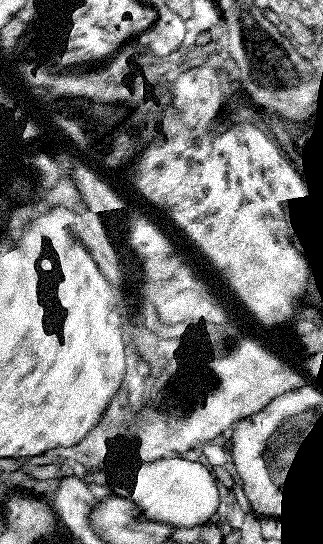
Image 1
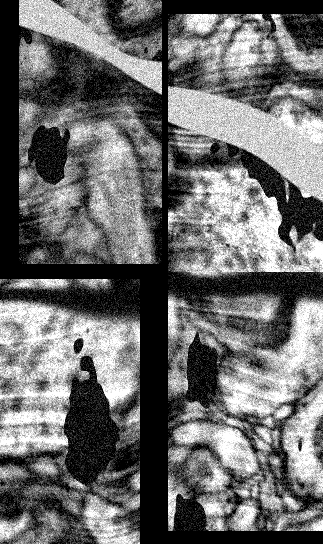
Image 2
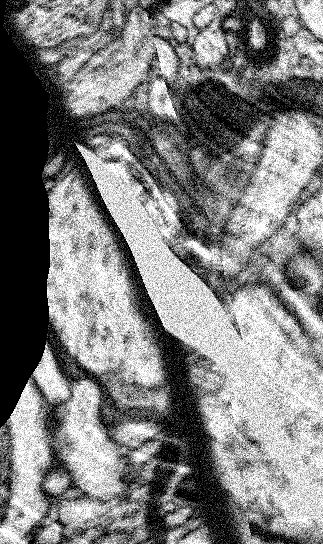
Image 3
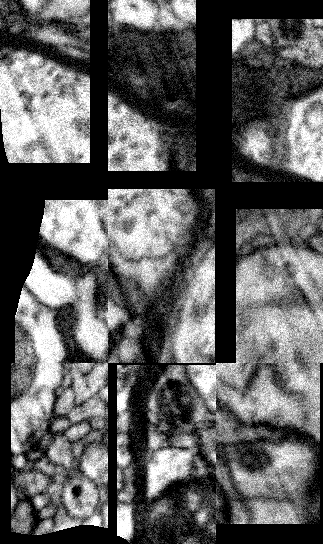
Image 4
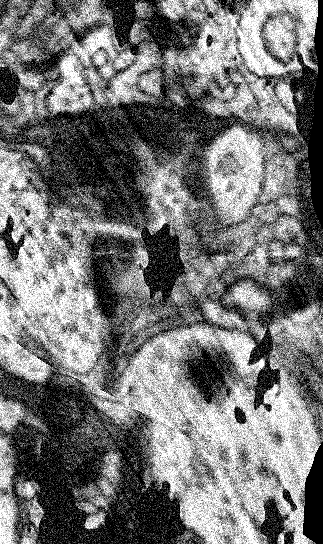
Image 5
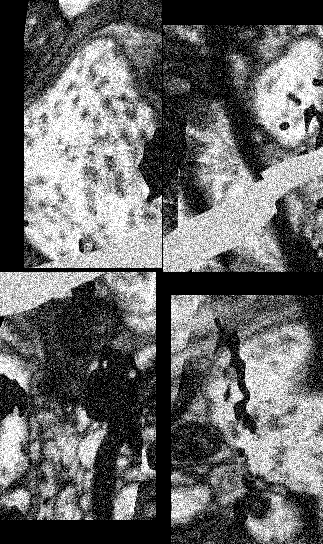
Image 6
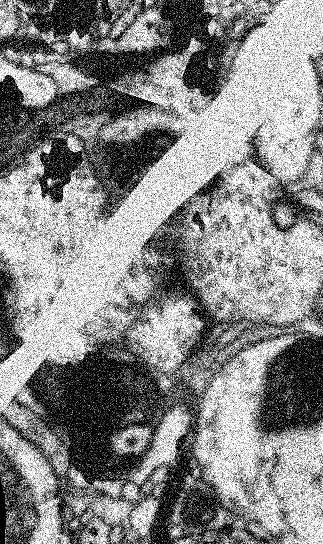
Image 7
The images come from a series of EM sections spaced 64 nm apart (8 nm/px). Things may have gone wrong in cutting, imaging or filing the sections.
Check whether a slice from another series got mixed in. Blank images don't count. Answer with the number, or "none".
none

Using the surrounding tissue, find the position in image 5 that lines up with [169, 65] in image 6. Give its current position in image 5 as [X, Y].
[91, 132]

